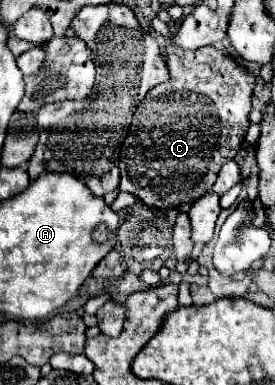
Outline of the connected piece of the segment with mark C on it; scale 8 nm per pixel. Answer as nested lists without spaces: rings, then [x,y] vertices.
[[[174,45],[166,47],[166,65],[170,79],[156,85],[136,105],[130,115],[124,115],[124,143],[120,143],[120,191],[136,195],[148,207],[178,207],[206,195],[216,183],[220,167],[238,155],[246,131],[250,127],[248,113],[256,77],[214,47],[198,51],[180,51]]]

